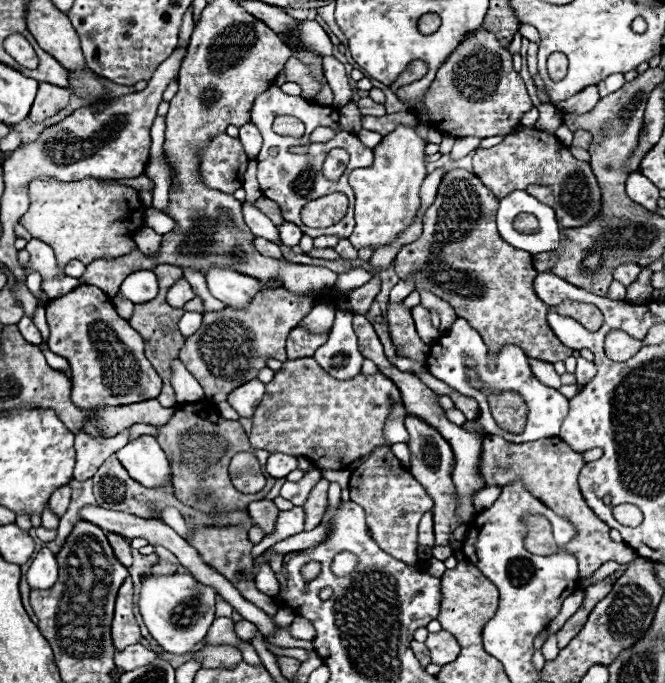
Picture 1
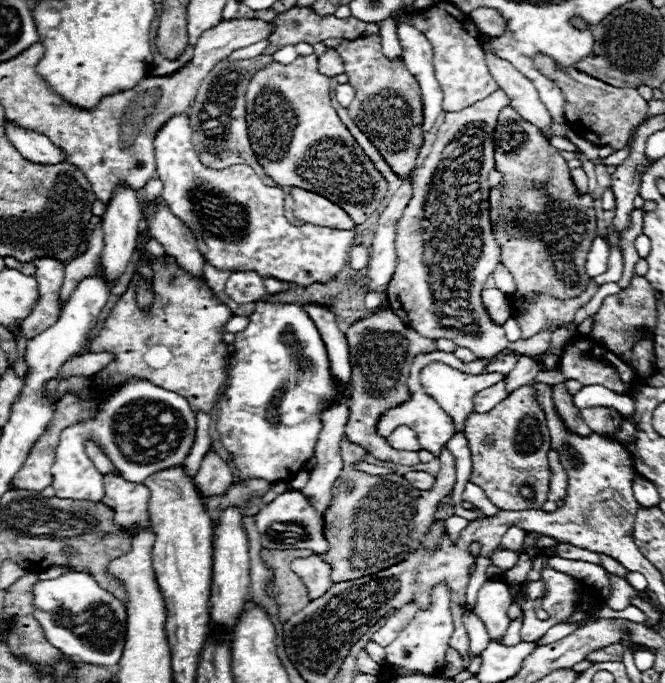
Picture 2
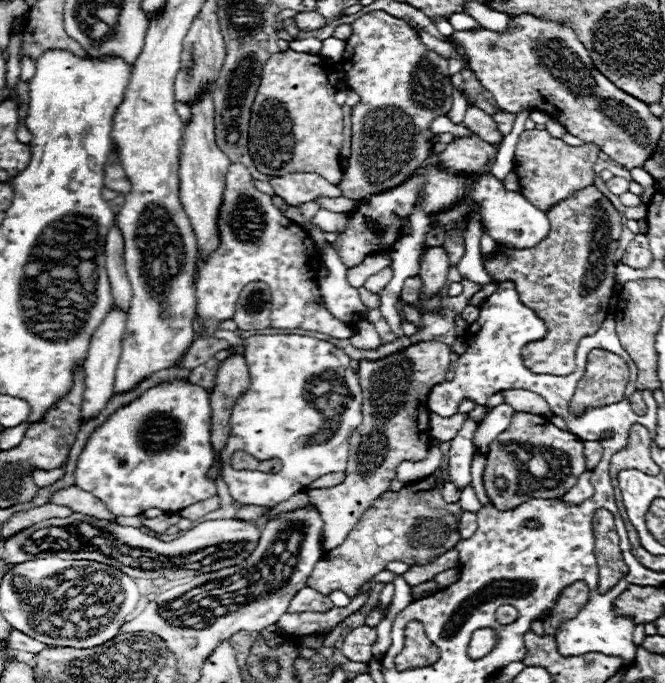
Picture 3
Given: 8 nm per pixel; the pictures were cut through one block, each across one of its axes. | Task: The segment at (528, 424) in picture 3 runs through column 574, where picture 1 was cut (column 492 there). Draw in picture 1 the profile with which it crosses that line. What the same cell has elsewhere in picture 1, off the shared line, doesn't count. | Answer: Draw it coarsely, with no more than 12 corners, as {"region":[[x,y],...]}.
{"region":[[486,436],[488,486],[526,488],[574,526],[576,590],[604,562],[636,558],[616,544],[578,488],[584,466],[558,436],[512,444]]}

